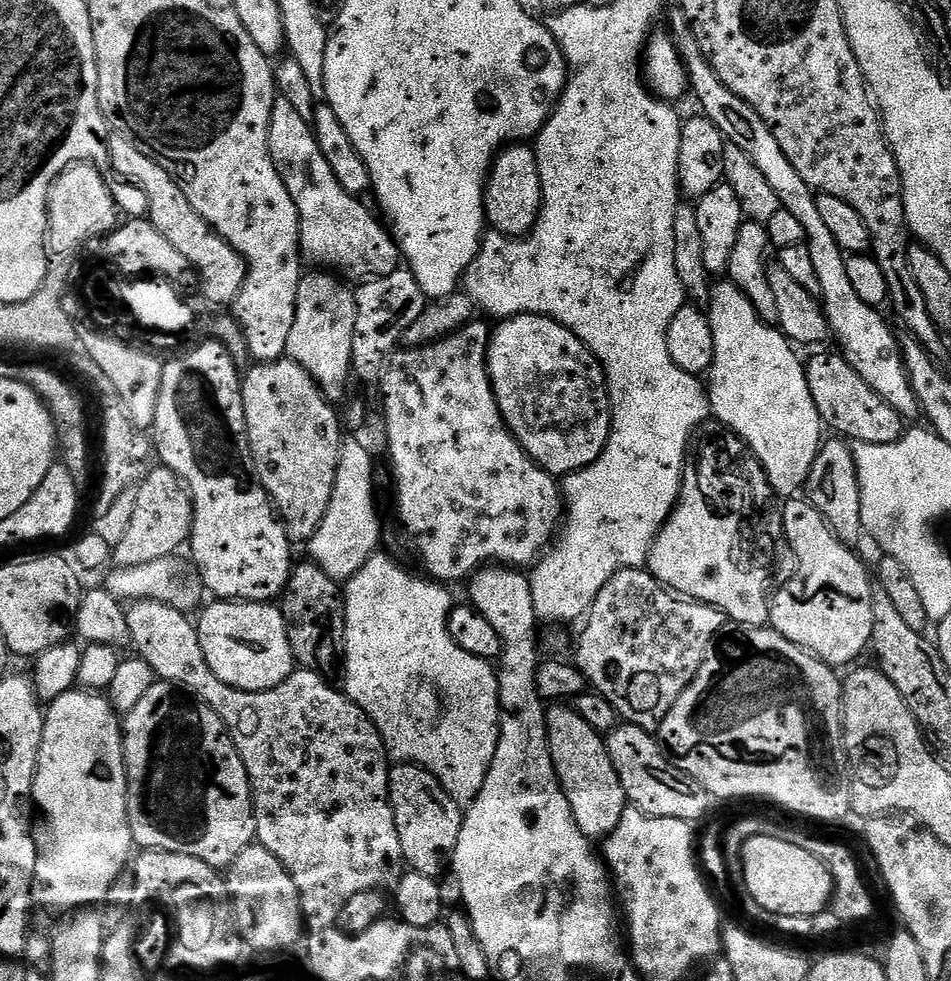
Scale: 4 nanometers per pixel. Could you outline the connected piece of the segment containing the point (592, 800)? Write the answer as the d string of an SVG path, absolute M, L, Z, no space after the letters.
M552 706L547 709L547 714L550 754L562 790L570 802L570 810L574 810L582 834L589 838L606 837L616 828L629 802L614 770L614 762L610 762L605 737L599 736L575 707Z

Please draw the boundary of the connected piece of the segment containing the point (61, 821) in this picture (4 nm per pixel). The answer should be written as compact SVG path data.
M73 690L62 694L57 700L47 705L44 713L44 733L42 734L42 746L38 754L38 766L34 778L34 790L32 798L35 807L44 815L44 825L39 825L35 833L36 838L36 883L38 888L38 900L49 904L52 908L68 908L64 910L84 910L96 903L107 901L108 892L114 886L121 872L129 867L130 857L134 852L130 826L128 825L128 771L124 765L124 734L122 731L122 720L118 713L112 709L107 695L97 694L92 690Z

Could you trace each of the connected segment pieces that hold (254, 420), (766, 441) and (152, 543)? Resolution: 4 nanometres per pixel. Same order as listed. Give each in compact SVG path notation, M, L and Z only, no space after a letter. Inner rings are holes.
M281 358L256 362L247 371L243 373L240 389L248 441L254 458L254 475L260 479L260 485L268 491L268 497L275 504L284 527L288 529L288 539L307 542L314 538L318 526L322 526L322 518L326 518L326 506L330 506L330 498L334 494L340 447L346 439L345 433L340 433L341 417L332 409L335 407L324 391L316 385L315 378L296 360Z
M720 278L711 285L706 311L710 330L714 330L714 362L706 376L711 415L717 416L723 427L744 439L756 455L777 497L795 497L799 493L796 491L807 485L814 458L820 453L822 443L822 421L806 382L805 361L796 357L797 349L792 341L785 338L779 327L766 323L758 310L754 310L750 298L746 298L746 294L742 294L742 290L738 290L731 280Z
M157 465L143 477L137 487L137 504L134 517L122 539L113 547L111 560L117 568L145 565L146 562L169 559L176 550L189 543L192 535L192 494L176 472L164 465Z

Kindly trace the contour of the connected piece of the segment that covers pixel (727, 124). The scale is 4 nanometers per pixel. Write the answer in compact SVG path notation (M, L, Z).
M676 6L668 16L670 35L676 43L676 49L680 51L680 56L684 60L684 65L688 71L688 82L691 95L696 95L696 100L700 103L699 111L708 117L714 126L724 135L725 141L738 150L743 150L746 158L762 170L762 175L766 177L766 182L770 182L774 194L778 194L780 207L790 210L794 218L804 227L804 239L810 250L810 258L814 261L814 270L818 273L818 286L820 295L818 297L824 305L824 313L828 319L829 333L840 343L839 351L844 357L844 361L854 370L858 370L858 378L882 398L882 402L890 402L894 410L904 417L905 421L912 422L915 416L921 415L920 403L910 386L910 378L906 374L904 365L904 353L901 341L896 341L896 336L892 333L890 325L884 321L883 311L880 308L871 308L854 291L854 285L850 282L850 277L846 274L846 254L838 246L834 234L830 234L830 229L824 224L818 211L817 193L794 170L790 158L782 154L782 146L778 146L778 138L766 126L766 122L718 74L714 74L714 66L706 62L702 50L698 46L698 38L694 38L692 28L688 25L688 19L684 9Z

